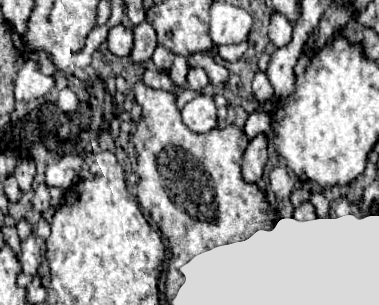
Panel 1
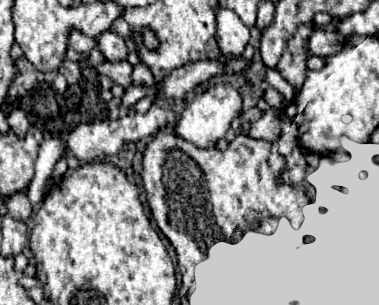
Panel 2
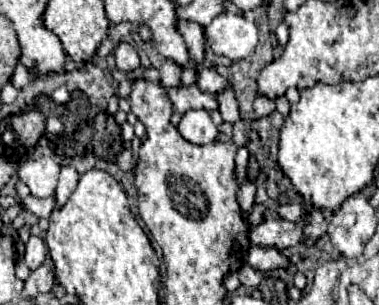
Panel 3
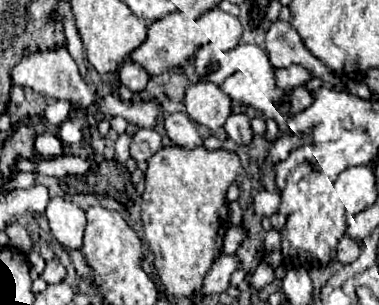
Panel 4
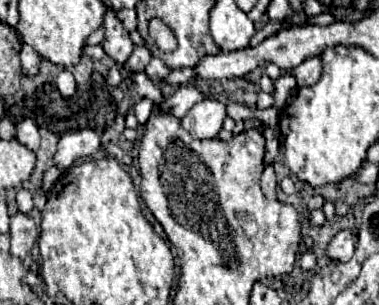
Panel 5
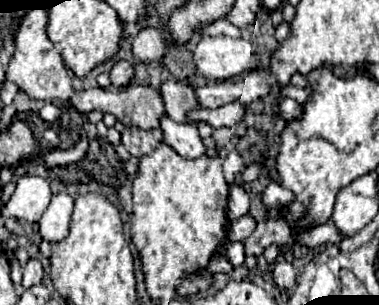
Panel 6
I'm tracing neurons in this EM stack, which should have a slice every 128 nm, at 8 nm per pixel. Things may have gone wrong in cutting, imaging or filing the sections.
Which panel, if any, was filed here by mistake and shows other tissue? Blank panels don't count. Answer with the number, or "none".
none

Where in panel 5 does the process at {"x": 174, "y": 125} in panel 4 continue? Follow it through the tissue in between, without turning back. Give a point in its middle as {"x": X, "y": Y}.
{"x": 205, "y": 120}

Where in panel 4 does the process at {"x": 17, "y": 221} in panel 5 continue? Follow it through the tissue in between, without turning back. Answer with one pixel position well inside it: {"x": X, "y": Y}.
{"x": 55, "y": 273}

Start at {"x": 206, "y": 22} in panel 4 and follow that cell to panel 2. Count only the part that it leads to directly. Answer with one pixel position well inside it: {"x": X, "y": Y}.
{"x": 232, "y": 35}

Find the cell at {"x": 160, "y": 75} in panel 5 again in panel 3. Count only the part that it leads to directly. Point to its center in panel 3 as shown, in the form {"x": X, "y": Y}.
{"x": 171, "y": 74}

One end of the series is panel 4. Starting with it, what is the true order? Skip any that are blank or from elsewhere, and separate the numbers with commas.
4, 6, 3, 1, 5, 2

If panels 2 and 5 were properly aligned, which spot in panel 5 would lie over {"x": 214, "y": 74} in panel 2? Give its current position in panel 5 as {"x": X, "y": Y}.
{"x": 219, "y": 67}

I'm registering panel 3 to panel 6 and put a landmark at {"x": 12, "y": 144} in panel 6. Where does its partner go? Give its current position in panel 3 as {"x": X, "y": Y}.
{"x": 19, "y": 131}

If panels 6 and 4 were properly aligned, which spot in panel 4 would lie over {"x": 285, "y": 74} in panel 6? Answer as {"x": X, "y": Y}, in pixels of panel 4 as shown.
{"x": 273, "y": 72}

